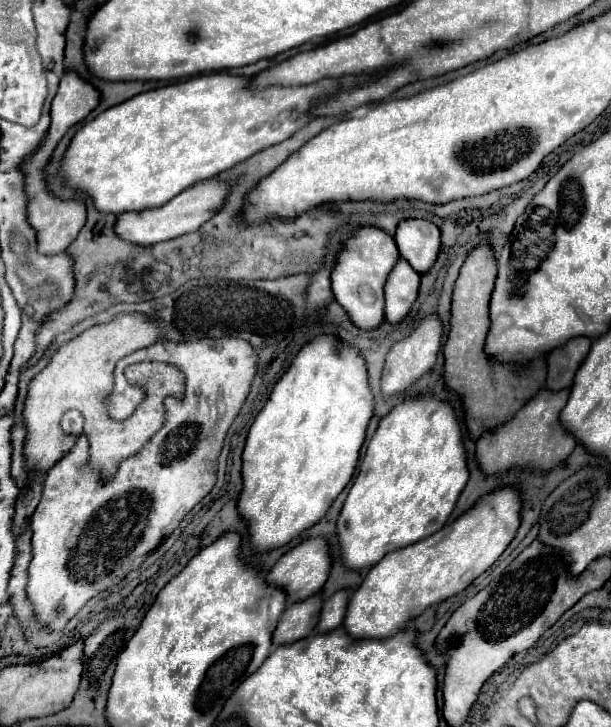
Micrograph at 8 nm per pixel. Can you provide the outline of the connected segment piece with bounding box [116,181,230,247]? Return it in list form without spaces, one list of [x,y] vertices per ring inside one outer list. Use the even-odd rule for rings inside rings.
[[[202,181],[196,183],[192,187],[188,187],[186,191],[182,191],[180,195],[176,195],[174,199],[170,199],[164,207],[156,207],[156,209],[148,209],[142,213],[122,213],[116,219],[116,235],[120,235],[120,239],[136,243],[136,245],[156,245],[162,241],[170,241],[176,239],[180,235],[198,231],[198,227],[202,223],[206,223],[224,203],[224,197],[228,195],[230,185],[228,183],[218,183],[218,181]]]

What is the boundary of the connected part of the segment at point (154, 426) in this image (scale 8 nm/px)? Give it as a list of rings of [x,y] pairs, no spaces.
[[[120,313],[110,323],[94,325],[82,331],[78,337],[62,343],[50,363],[30,381],[28,395],[24,401],[24,423],[26,423],[26,441],[24,441],[24,465],[30,473],[48,473],[50,467],[60,461],[74,445],[76,435],[66,435],[60,427],[60,419],[68,409],[78,409],[84,417],[84,435],[90,445],[90,467],[96,469],[104,479],[112,477],[118,465],[136,455],[148,439],[164,425],[164,399],[180,398],[184,393],[184,373],[178,367],[168,363],[144,361],[130,365],[126,377],[132,383],[142,383],[146,389],[146,399],[126,421],[114,421],[104,411],[104,397],[112,391],[114,385],[114,367],[116,363],[156,341],[164,339],[164,323],[146,315],[146,313]]]

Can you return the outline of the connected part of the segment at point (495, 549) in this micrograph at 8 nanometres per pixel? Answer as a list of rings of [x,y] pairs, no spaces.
[[[498,489],[484,495],[470,511],[442,527],[436,535],[388,553],[368,571],[364,583],[348,603],[344,617],[348,635],[352,639],[392,637],[428,607],[462,593],[514,539],[520,525],[520,509],[522,503],[516,489]]]

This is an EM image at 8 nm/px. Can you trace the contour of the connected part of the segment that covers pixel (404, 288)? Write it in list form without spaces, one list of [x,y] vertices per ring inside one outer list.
[[[400,259],[384,287],[388,323],[400,323],[410,313],[414,301],[418,299],[418,287],[420,275],[404,259]]]

